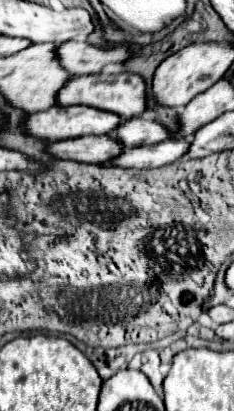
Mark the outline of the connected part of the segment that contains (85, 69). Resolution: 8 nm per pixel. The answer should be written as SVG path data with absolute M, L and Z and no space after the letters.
M82 40L74 42L62 42L62 46L56 46L56 58L62 62L62 68L72 74L96 74L110 62L124 62L128 58L128 50L124 46L102 50L96 46L90 46Z

